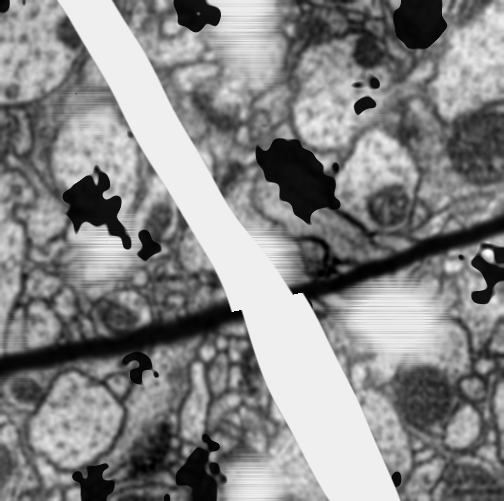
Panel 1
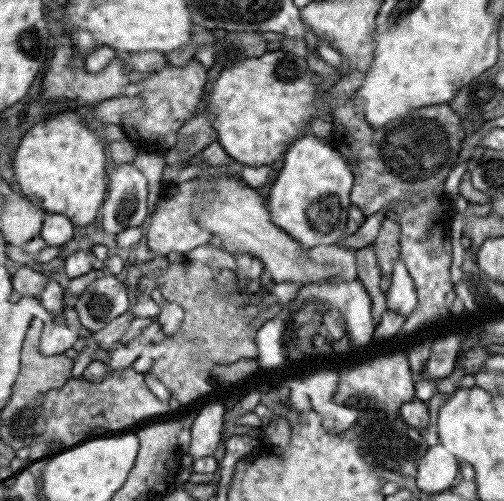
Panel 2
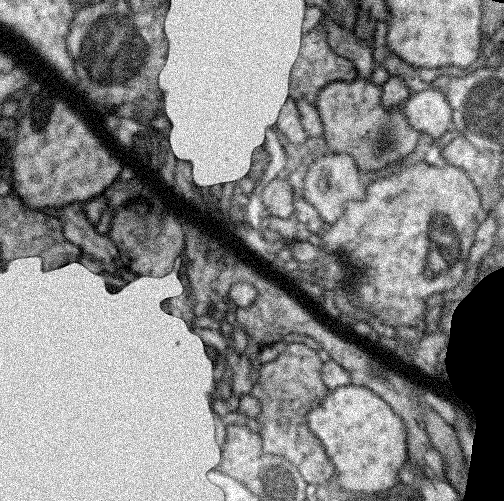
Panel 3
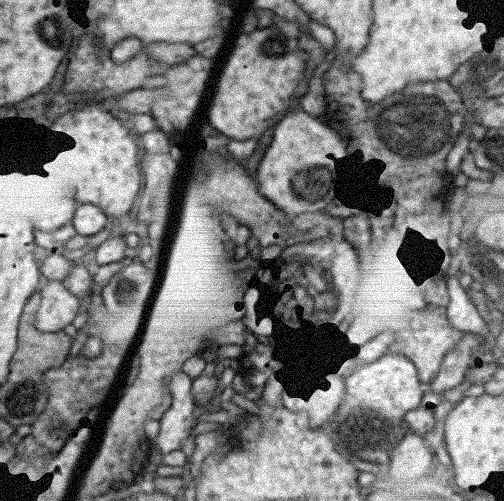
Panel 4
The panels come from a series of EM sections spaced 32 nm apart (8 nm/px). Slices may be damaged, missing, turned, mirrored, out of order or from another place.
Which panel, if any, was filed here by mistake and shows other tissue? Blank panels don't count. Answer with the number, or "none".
none

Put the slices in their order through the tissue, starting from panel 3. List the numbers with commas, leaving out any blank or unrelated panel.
3, 4, 2, 1

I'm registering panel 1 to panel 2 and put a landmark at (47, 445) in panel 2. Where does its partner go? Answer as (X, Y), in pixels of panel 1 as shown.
(19, 385)

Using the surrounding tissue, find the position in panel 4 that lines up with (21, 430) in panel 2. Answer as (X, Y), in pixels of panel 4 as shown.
(19, 408)

